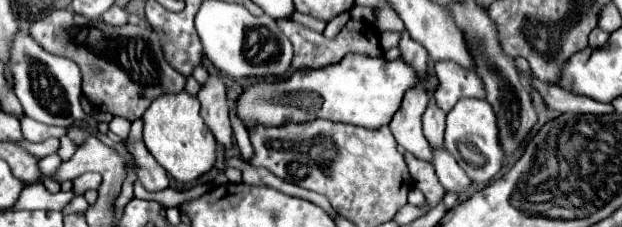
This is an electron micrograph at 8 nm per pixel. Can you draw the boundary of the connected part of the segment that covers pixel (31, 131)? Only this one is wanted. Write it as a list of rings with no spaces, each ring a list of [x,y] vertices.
[[[20,117],[20,123],[22,123],[22,135],[24,135],[24,141],[28,143],[40,143],[40,141],[46,141],[48,137],[64,137],[68,129],[62,129],[62,127],[50,127],[50,125],[44,125],[44,123],[38,123],[30,117]]]

